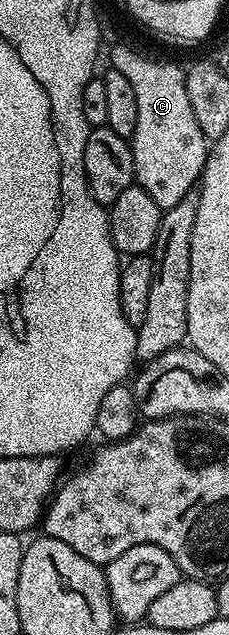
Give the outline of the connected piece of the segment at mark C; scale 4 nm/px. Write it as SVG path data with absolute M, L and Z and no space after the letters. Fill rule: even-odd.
M126 43L111 47L109 55L110 68L121 71L137 94L137 131L133 131L129 139L135 168L134 184L151 196L159 210L177 207L177 203L198 186L209 152L208 139L201 135L201 127L197 127L193 106L185 92L185 72L171 61L154 61L130 49Z

